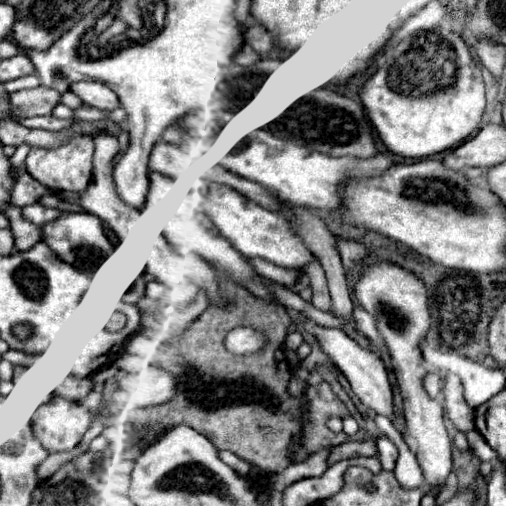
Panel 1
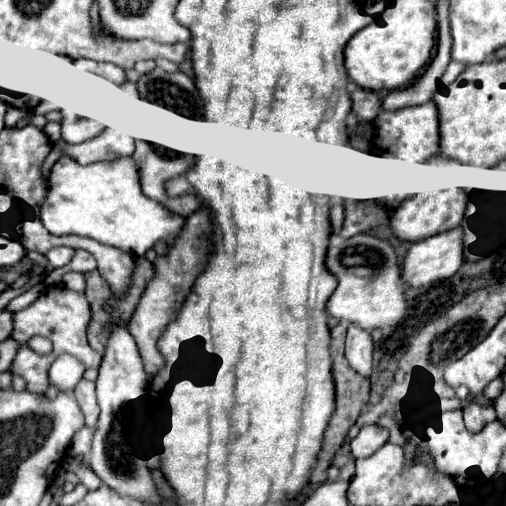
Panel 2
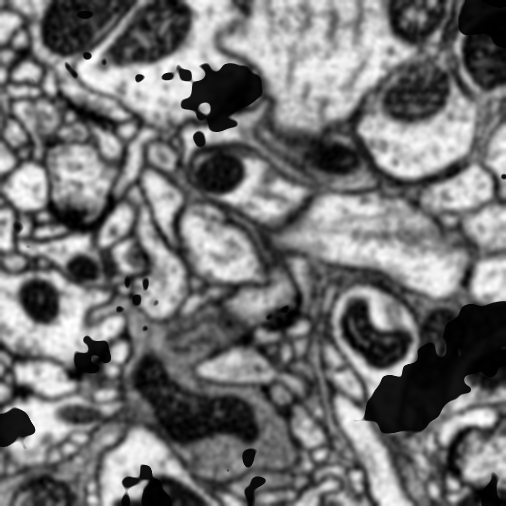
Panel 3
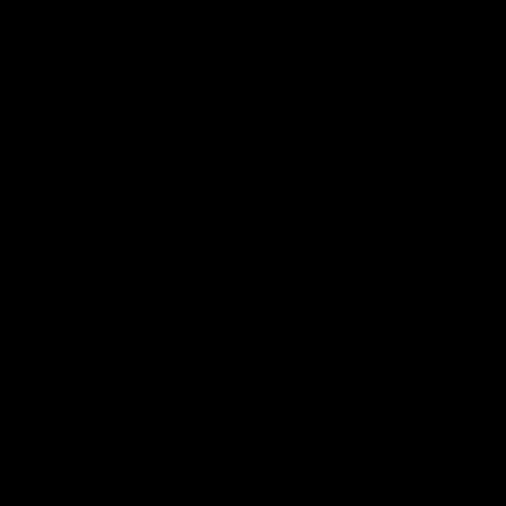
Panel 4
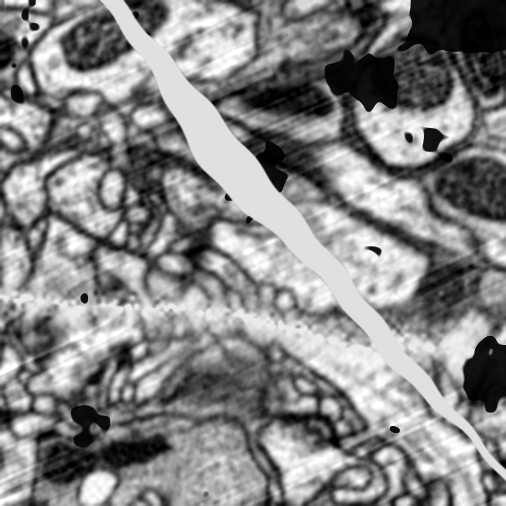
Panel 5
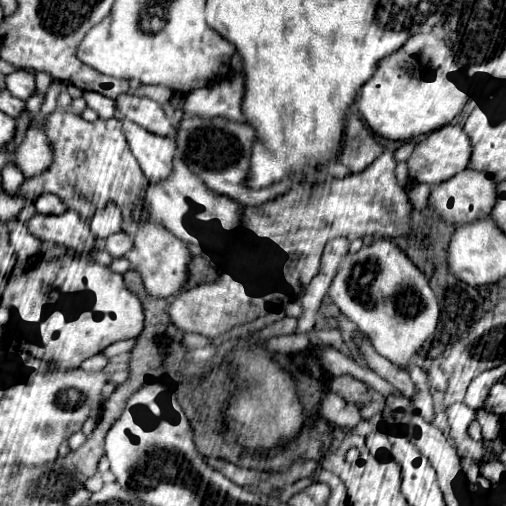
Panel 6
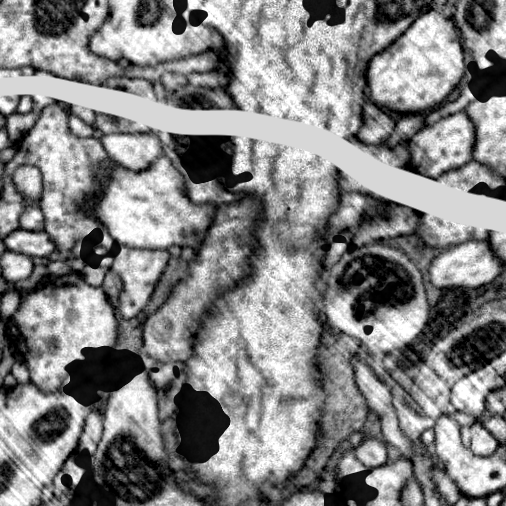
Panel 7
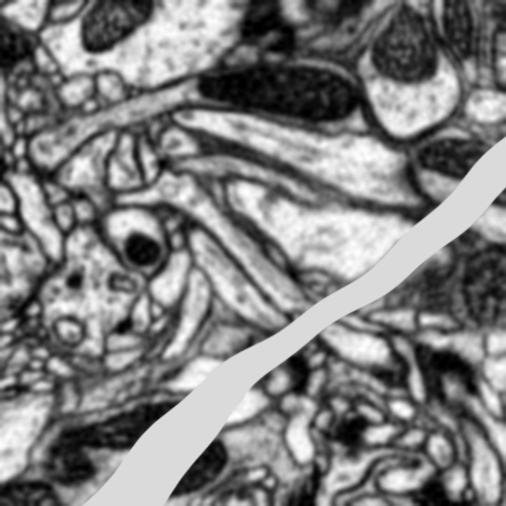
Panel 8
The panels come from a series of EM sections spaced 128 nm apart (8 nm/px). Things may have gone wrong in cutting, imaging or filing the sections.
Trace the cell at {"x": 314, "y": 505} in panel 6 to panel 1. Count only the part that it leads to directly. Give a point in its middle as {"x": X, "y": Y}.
{"x": 315, "y": 489}

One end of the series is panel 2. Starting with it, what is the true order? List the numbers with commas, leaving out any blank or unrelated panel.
2, 7, 6, 3, 1, 8, 5

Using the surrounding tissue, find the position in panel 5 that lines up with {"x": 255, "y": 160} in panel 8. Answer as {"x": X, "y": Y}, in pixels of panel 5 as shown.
{"x": 216, "y": 197}

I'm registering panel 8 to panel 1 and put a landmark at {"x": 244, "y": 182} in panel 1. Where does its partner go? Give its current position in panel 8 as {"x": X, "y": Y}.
{"x": 249, "y": 162}

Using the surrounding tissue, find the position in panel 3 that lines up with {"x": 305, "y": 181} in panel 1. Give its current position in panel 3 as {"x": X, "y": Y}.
{"x": 295, "y": 212}

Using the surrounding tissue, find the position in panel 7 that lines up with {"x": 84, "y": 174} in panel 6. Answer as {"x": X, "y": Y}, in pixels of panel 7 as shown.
{"x": 73, "y": 196}

